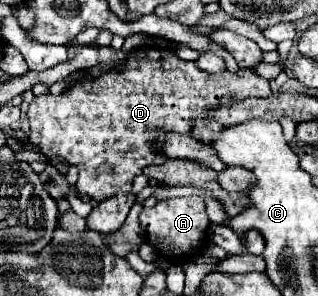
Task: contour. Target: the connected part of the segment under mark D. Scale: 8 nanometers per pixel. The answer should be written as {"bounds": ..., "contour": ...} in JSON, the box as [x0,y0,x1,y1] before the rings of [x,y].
{"bounds":[28,46,272,234],"contour":[[[142,46],[128,54],[128,60],[122,72],[116,72],[116,74],[104,72],[98,78],[80,80],[74,86],[70,86],[64,94],[58,94],[58,96],[54,94],[36,96],[28,108],[28,120],[30,120],[28,140],[34,146],[38,146],[44,156],[60,156],[78,168],[78,174],[80,174],[78,192],[100,202],[86,218],[86,228],[100,234],[112,234],[124,224],[136,200],[136,196],[114,196],[114,194],[128,192],[134,176],[140,174],[146,166],[166,162],[166,156],[162,156],[162,152],[158,152],[156,147],[150,147],[154,146],[154,140],[158,140],[162,134],[168,134],[168,132],[190,134],[194,126],[192,122],[212,120],[210,112],[214,108],[234,104],[250,96],[266,98],[270,94],[272,94],[270,82],[258,76],[254,70],[238,70],[234,74],[224,70],[224,72],[208,74],[200,70],[194,62],[180,60],[172,50],[158,50],[158,48]]]}

